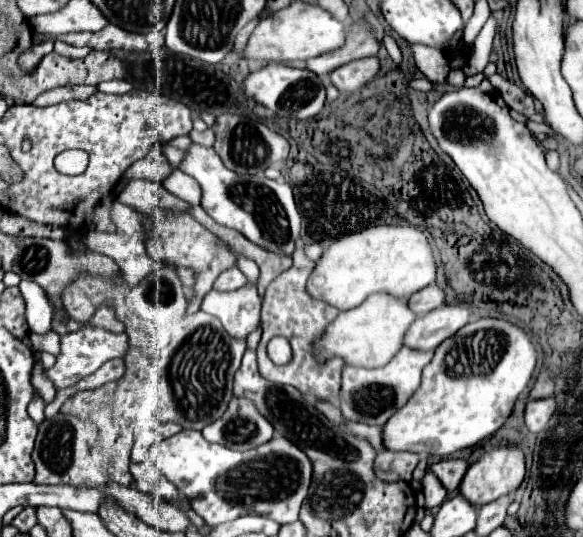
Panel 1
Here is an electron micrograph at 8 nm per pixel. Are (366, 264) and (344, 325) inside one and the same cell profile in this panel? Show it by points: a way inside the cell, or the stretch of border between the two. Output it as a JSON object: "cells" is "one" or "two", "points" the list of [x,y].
{"cells":"two","points":[[341,312],[353,309],[354,307],[358,307],[358,305],[361,305],[370,295],[373,295],[374,293],[386,292],[394,297],[409,298]]}

